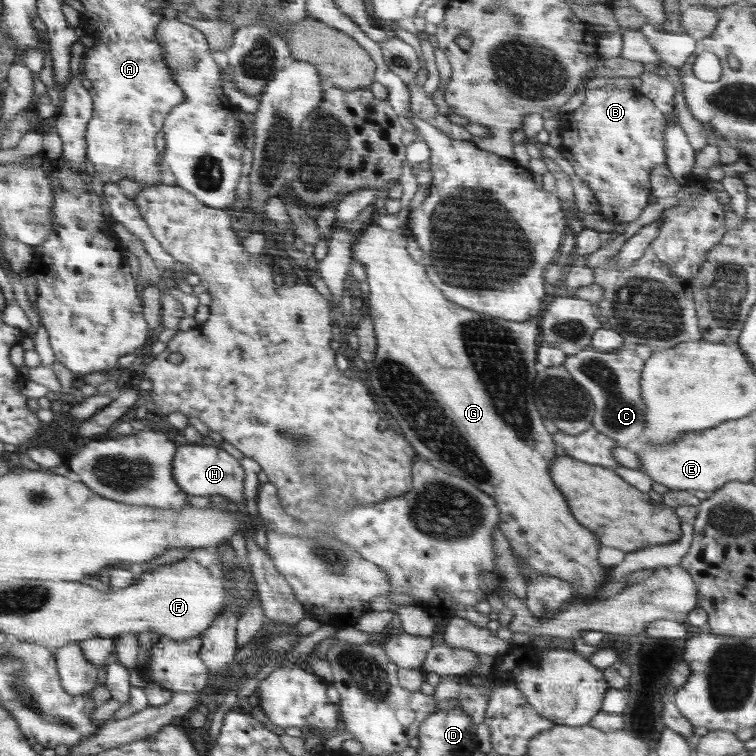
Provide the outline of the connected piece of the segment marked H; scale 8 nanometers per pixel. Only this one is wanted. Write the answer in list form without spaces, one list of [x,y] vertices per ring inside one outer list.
[[[206,439],[200,443],[180,445],[173,466],[175,480],[188,496],[222,495],[237,504],[235,510],[248,512],[248,500],[244,494],[247,473],[239,460],[218,444]]]

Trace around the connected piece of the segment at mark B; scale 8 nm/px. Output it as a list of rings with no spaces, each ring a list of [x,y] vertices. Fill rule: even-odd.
[[[612,87],[586,89],[578,109],[565,118],[562,129],[562,156],[595,193],[605,221],[630,223],[640,217],[650,196],[650,170],[667,162],[664,113],[638,90]]]

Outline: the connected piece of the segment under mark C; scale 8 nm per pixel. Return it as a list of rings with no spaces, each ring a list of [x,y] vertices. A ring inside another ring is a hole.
[[[591,347],[584,348],[576,355],[568,355],[564,368],[592,394],[596,408],[594,427],[598,432],[616,440],[616,446],[631,447],[644,429],[648,427],[647,405],[643,398],[643,370],[646,362],[641,360],[634,349],[599,352]]]

